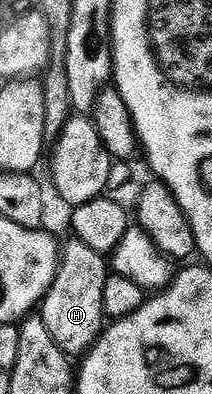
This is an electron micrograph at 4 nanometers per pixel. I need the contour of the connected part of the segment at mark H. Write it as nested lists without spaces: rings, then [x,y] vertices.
[[[71,242],[68,248],[66,245],[62,249],[55,280],[41,301],[41,317],[48,327],[49,334],[53,336],[53,342],[62,352],[86,353],[99,339],[105,327],[103,295],[108,275],[108,261],[100,253],[89,250],[78,242]]]

